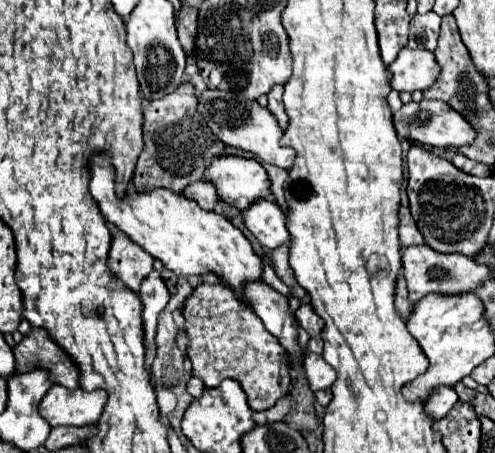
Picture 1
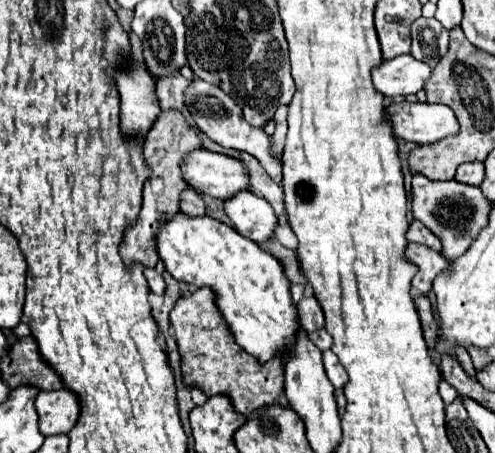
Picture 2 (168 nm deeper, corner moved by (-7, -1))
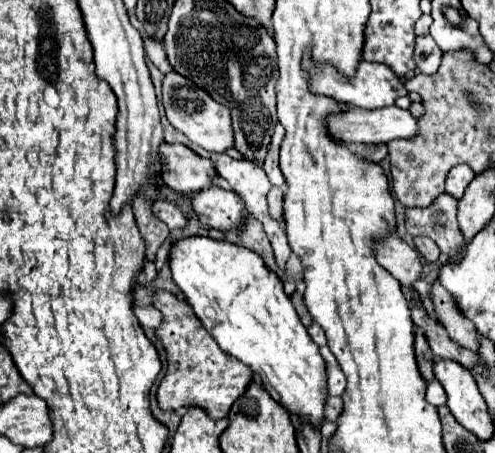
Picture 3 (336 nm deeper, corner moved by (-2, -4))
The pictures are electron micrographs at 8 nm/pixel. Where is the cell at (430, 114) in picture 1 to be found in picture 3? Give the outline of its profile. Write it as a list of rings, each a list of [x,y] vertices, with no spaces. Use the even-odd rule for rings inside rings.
[[[385,106],[385,108],[377,108],[377,110],[349,108],[347,112],[329,118],[327,126],[329,126],[329,134],[335,140],[341,140],[341,142],[347,142],[347,144],[351,144],[351,142],[387,144],[391,140],[403,140],[403,138],[409,140],[409,138],[415,138],[415,134],[419,134],[417,118],[409,110],[403,110],[399,106]]]

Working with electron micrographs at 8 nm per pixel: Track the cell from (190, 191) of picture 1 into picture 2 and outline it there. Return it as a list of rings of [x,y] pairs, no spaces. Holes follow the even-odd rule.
[[[192,187],[182,191],[182,195],[180,195],[180,211],[184,215],[188,215],[188,217],[204,215],[204,201]]]

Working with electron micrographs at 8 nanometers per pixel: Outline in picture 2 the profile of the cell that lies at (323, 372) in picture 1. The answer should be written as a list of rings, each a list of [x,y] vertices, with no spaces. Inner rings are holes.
[[[330,349],[322,351],[322,363],[324,363],[324,371],[326,371],[330,383],[332,383],[336,389],[344,387],[346,381],[348,381],[348,373],[344,371],[344,367],[342,367],[340,361],[338,361],[338,357],[336,357]]]

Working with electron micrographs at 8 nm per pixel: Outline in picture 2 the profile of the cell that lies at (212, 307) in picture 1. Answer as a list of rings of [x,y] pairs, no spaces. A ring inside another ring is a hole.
[[[198,289],[190,297],[180,297],[170,311],[170,323],[176,331],[176,343],[182,357],[182,383],[186,387],[198,387],[206,397],[226,395],[236,407],[236,413],[248,415],[258,407],[272,405],[284,389],[284,365],[282,361],[268,361],[258,365],[246,351],[240,351],[228,335],[228,325],[220,319],[212,291]]]

